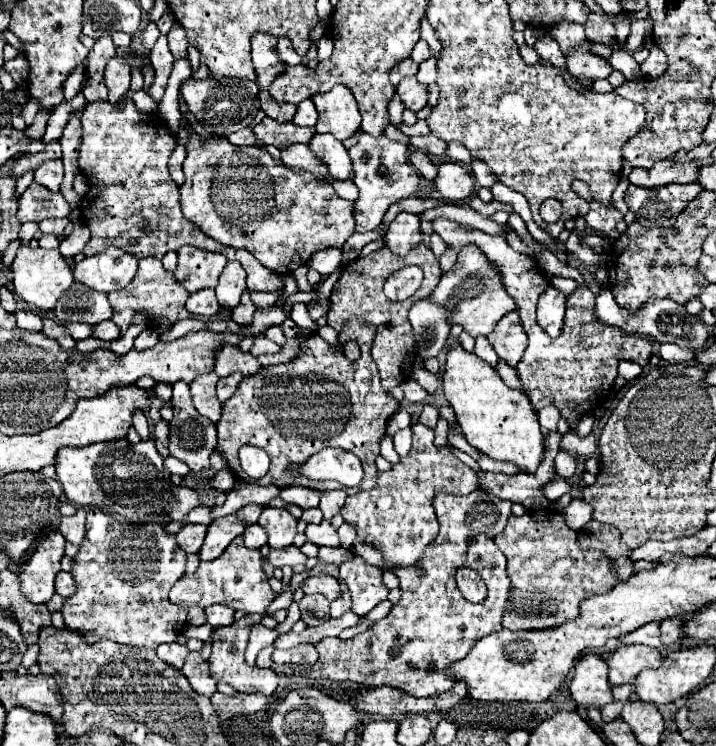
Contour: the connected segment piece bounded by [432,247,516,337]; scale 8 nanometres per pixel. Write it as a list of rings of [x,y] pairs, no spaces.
[[[464,247],[458,253],[454,269],[442,273],[440,283],[436,285],[432,295],[448,295],[448,311],[452,311],[452,325],[460,325],[472,337],[488,335],[500,317],[516,309],[514,299],[506,295],[506,289],[502,287],[496,271],[488,263],[488,259],[484,259],[484,253],[476,247]]]

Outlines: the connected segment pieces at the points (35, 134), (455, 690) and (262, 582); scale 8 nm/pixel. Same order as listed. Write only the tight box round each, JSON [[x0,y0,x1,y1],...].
[[26,111,48,139],[354,681,468,719],[170,537,276,615]]

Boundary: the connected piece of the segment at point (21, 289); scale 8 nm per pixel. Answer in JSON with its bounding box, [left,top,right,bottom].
[10,245,74,311]

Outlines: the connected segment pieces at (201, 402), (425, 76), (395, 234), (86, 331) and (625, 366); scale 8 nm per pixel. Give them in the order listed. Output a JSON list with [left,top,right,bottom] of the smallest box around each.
[[190,373,220,421],[416,57,436,85],[384,213,422,257],[64,323,92,339],[614,361,642,389]]

